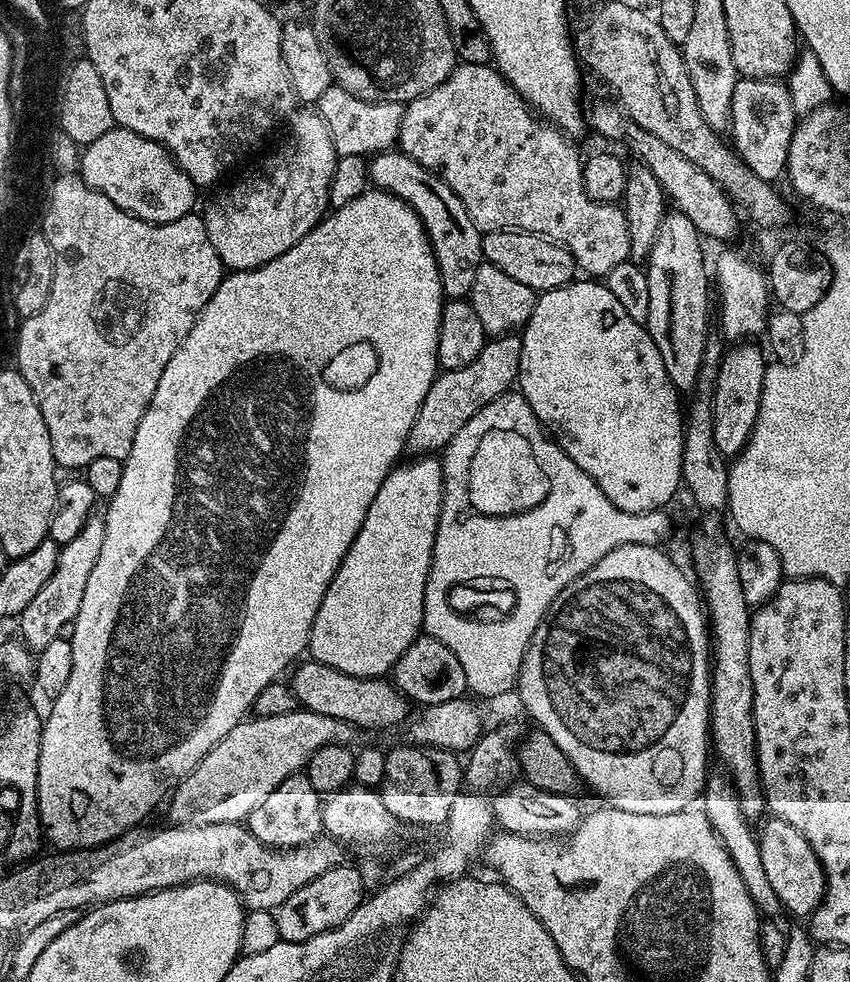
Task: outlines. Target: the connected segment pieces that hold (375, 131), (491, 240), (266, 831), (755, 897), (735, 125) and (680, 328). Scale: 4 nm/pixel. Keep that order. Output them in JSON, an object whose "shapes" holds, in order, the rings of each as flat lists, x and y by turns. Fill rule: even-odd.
{"shapes":[[[335,84,329,85,323,92,322,98,316,103,316,108,328,124,339,157,366,156,391,149,399,139,401,118,405,109,400,103,370,103,368,100,354,98,348,91]],[[509,230,483,233,482,250,487,263,498,266,498,270,506,270,510,278,530,286,538,294,571,284,578,272,576,259,561,244,546,240,534,232]],[[298,771,293,776,286,777,278,786,274,786,274,790,270,790,270,794,266,794,266,798,262,798,262,802,258,802,254,810,250,810,246,826,254,834,254,838,258,838,258,842,269,844,272,848,297,848,308,844,321,835,324,826,321,793,314,790,307,774]],[[709,775,704,785,702,793,702,811,714,834,722,842,738,868,738,875,742,878,746,891,750,893,750,898,754,902,757,912,764,918,776,918,781,915,782,909,778,902,778,894,774,894,774,889,770,887,770,882,766,879,766,870,762,867,762,856,760,854,760,842,753,825,742,814,742,806,738,806,736,792,732,789,732,781,727,775,720,776],[779,914,779,915,778,915]],[[776,78,737,79,734,98,730,102,730,118,730,144,736,155,750,166,750,170,754,170,754,174,758,174,758,178,769,182,776,182,779,176,781,179,788,167,790,138,798,123,794,106,790,106,787,83]],[[675,210,665,211,662,226,658,226,658,238,646,261,650,282,650,314,647,329,658,354,662,354,662,366,675,386,677,393,688,394,696,386,698,370,702,364,704,343,709,337,708,296,710,300,710,272,704,269,704,248,700,231]]]}

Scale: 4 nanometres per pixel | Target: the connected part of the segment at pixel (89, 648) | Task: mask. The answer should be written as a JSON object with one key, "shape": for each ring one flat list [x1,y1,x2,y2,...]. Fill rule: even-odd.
{"shape":[[369,187,358,198,346,202,346,206,332,208,320,223,308,231,303,238,286,254,266,262,262,266,252,268,249,272,229,271,224,281,214,290,210,302,202,306,200,313,196,315,194,326,190,326,190,334,182,338,182,346,174,350,174,358,166,362,166,370,162,370,162,378,158,378,158,390,154,390,154,398,150,398,150,406,146,406,146,414,142,414,142,422,138,422,138,434,134,434,134,446,130,446,130,454,124,459,122,470,122,482,118,490,107,501,108,512,105,513,104,525,106,526,106,539,102,541,102,550,98,554,98,562,94,562,94,570,90,570,90,578,86,581,86,594,82,594,82,606,78,606,74,626,74,638,72,649,74,650,74,667,70,669,70,678,66,681,66,690,58,694,51,701,52,709,43,721,40,730,40,753,38,754,38,782,37,782,37,806,40,811,40,827,43,835,53,844,56,850,71,850,73,848,97,848,99,844,110,842,118,838,126,830,143,825,144,820,152,812,152,807,163,801,171,793,180,781,184,780,252,712,254,698,258,698,258,690,262,686,270,686,270,682,281,679,293,667,297,658,305,655,308,647,308,639,312,633,312,623,318,614,318,606,322,606,322,598,362,522,366,518,366,510,370,510,370,502,378,494,382,482,392,471,394,465,401,459,400,451,405,451,408,442,408,432,414,426,418,418,418,410,426,398,426,390,436,380,438,365,438,330,440,329,440,315,444,309,446,297,442,290,438,262,432,253,432,243,424,229,423,222,418,214,405,200,398,198,393,192,383,192,380,188]]}

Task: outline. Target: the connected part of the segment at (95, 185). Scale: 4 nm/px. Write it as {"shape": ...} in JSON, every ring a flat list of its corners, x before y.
{"shape":[[114,126,102,138,83,145,78,175,94,190,106,194,114,206,151,224,174,222,189,215,196,204,197,185,176,165,171,154,150,138]]}

